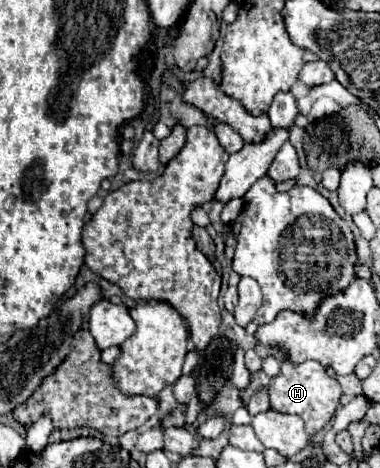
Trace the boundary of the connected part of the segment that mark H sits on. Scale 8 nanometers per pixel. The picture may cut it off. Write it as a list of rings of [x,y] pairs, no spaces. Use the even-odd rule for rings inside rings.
[[[283,360],[281,372],[275,378],[271,378],[269,390],[271,390],[271,398],[273,398],[273,410],[301,416],[309,436],[313,436],[315,432],[325,428],[325,424],[335,414],[335,408],[341,398],[339,382],[331,374],[327,374],[327,370],[315,360],[307,360],[301,364],[293,364],[291,360]]]

